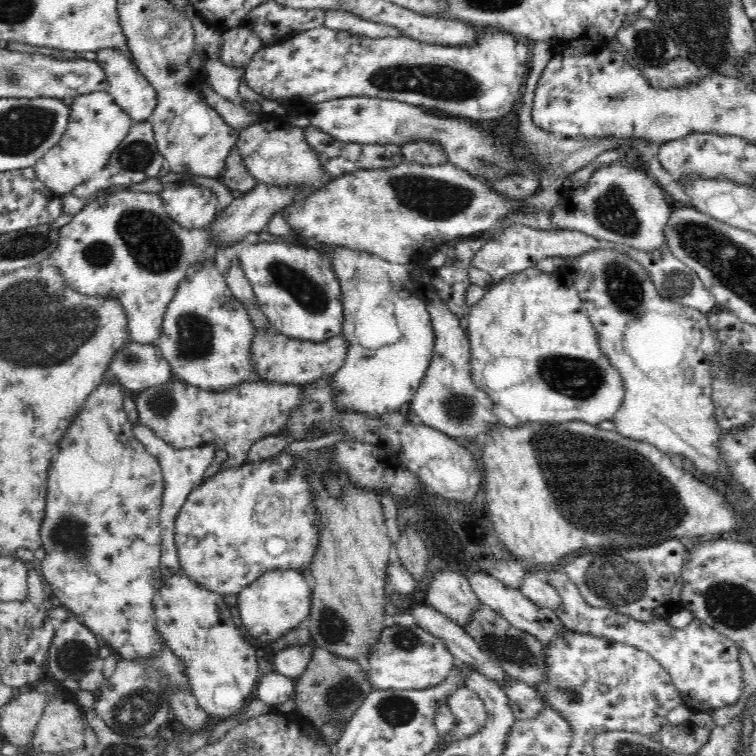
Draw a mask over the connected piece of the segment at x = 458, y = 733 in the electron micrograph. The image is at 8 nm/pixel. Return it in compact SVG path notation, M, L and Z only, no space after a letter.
M464 686L453 691L448 698L447 706L454 715L456 724L448 734L442 736L441 748L478 734L487 720L485 705L473 690Z

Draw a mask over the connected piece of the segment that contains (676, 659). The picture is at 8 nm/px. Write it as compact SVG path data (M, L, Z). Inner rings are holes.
M548 572L547 583L561 596L561 603L555 613L566 629L592 634L620 644L628 644L648 652L668 673L674 687L680 693L684 705L693 712L712 712L718 708L734 706L744 694L744 676L740 666L740 646L723 636L716 629L700 619L692 619L688 626L676 628L668 623L668 617L658 617L642 622L621 611L609 608L594 608L581 595L579 588L564 572Z

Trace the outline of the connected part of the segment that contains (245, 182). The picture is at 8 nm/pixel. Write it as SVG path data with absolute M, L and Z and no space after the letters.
M235 147L232 148L230 155L226 158L226 170L222 172L218 180L236 195L251 192L258 184L249 174L240 153L238 153L238 149Z

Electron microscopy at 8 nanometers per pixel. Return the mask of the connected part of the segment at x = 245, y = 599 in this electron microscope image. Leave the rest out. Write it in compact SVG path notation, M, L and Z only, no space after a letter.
M274 569L262 573L252 584L237 594L237 606L247 635L258 643L272 644L286 636L302 621L309 619L311 611L312 582L302 572L292 569Z

